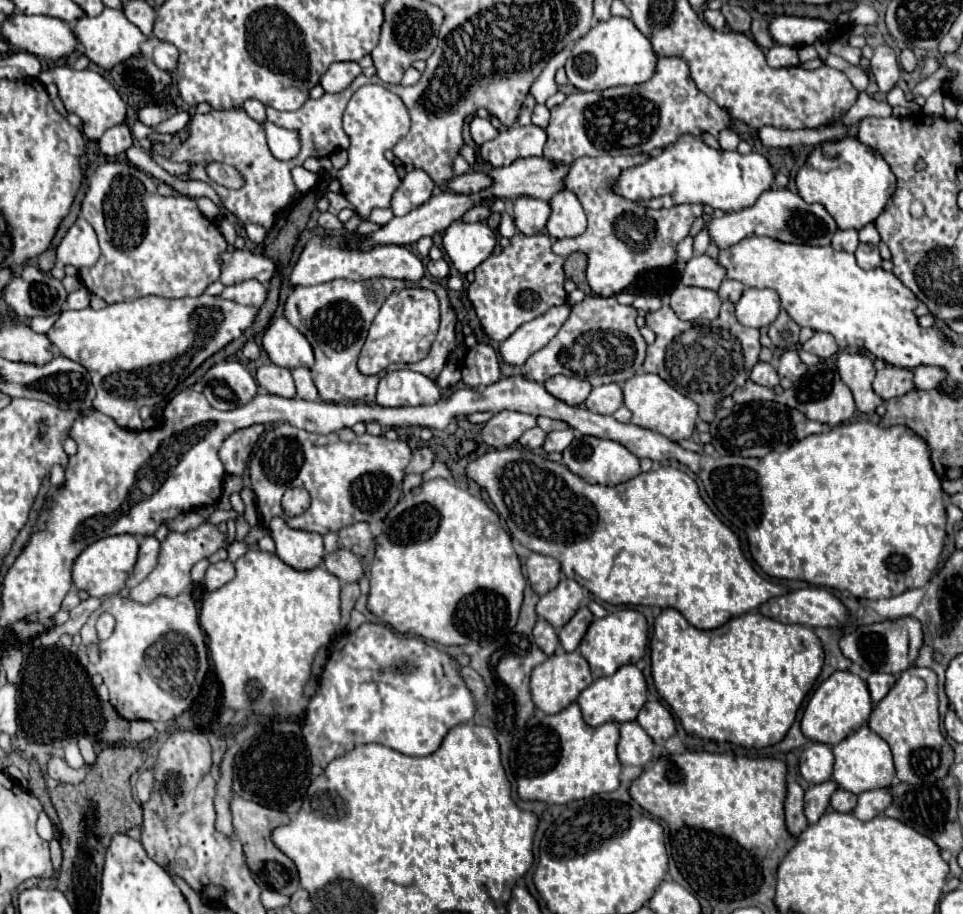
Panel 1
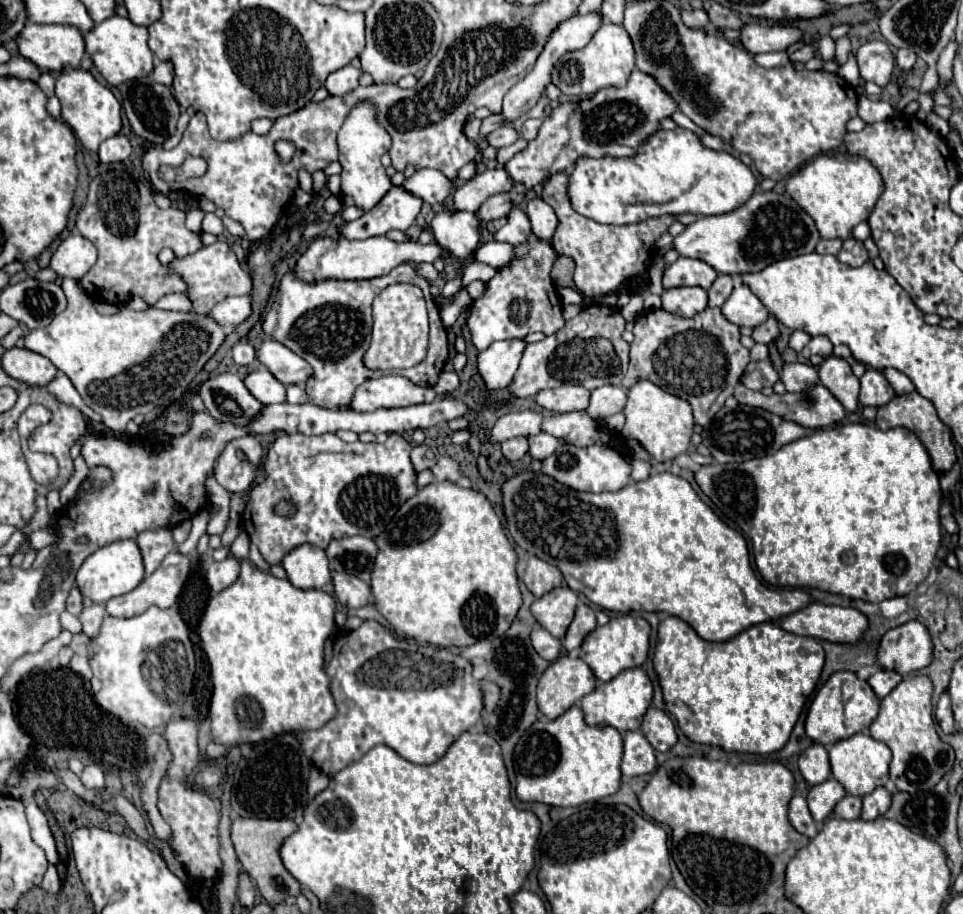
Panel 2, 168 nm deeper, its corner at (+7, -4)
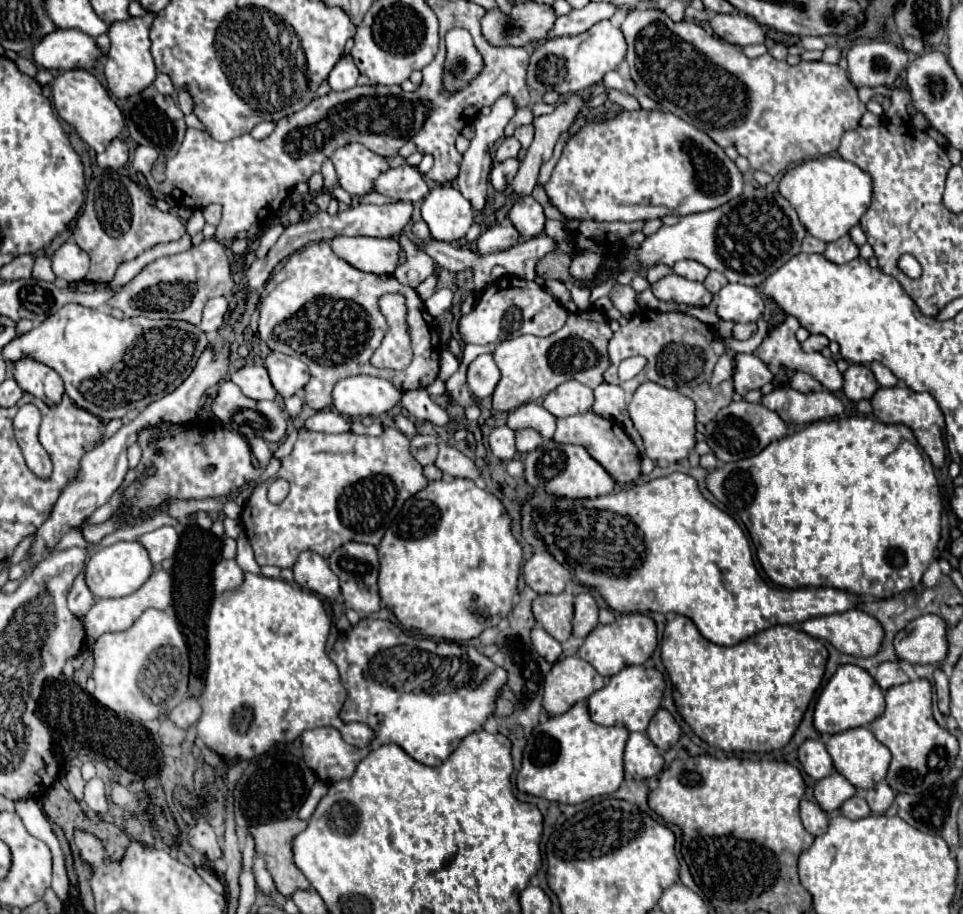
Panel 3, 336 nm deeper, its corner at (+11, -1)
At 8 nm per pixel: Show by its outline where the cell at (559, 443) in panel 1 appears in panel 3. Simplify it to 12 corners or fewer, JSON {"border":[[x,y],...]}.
{"border":[[517,429],[519,453],[529,453],[541,445],[543,437],[533,429]]}

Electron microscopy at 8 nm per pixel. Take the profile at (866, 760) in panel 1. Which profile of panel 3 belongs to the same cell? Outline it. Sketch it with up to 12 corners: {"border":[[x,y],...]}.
{"border":[[867,727],[827,741],[835,769],[857,789],[883,781],[891,751]]}

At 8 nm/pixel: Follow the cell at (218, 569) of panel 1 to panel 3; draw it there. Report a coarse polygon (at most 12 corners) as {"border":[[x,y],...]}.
{"border":[[221,559],[213,571],[215,593],[237,589],[243,569]]}

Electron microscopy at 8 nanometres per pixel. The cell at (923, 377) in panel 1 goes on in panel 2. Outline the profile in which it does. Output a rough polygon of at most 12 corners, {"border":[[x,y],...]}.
{"border":[[883,370],[897,394],[915,392],[913,382],[899,370]]}

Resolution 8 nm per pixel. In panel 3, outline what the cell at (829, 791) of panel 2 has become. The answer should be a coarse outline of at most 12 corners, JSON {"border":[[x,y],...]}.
{"border":[[837,771],[815,785],[815,799],[837,811],[857,789]]}

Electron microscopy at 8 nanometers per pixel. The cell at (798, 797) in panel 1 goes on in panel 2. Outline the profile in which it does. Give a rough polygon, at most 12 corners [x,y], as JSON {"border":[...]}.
{"border":[[805,798],[789,802],[789,822],[799,834],[813,838],[819,826],[809,816]]}

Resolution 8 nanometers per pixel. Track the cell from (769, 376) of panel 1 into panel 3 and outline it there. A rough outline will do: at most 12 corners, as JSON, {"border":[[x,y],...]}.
{"border":[[737,353],[733,383],[739,395],[773,379],[755,355]]}

